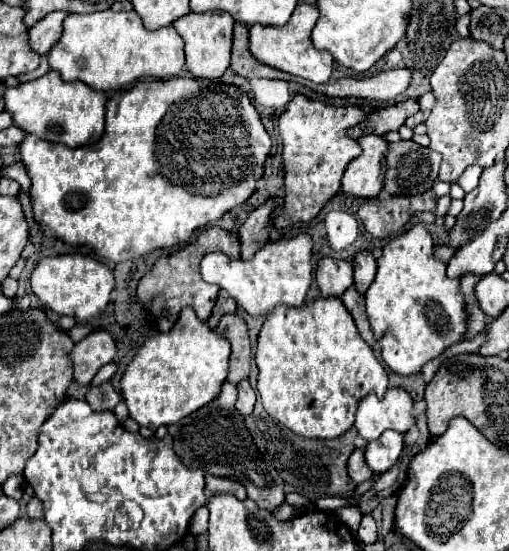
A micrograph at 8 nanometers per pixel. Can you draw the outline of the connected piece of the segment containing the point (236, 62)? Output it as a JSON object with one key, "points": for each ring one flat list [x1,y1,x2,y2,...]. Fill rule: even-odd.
{"points":[[235,23,233,29,233,49,231,49,231,69,245,77,245,79,253,79,253,77,267,77,267,79,283,79,283,81,293,81,295,77,291,77,289,73,277,71,277,69,269,69,267,65,255,61,247,49,247,33,249,27,243,23]]}

